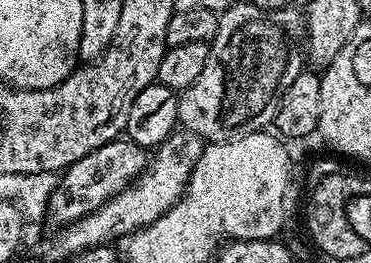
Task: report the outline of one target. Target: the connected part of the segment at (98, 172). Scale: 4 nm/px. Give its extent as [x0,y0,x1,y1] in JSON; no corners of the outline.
[44,137,146,229]

